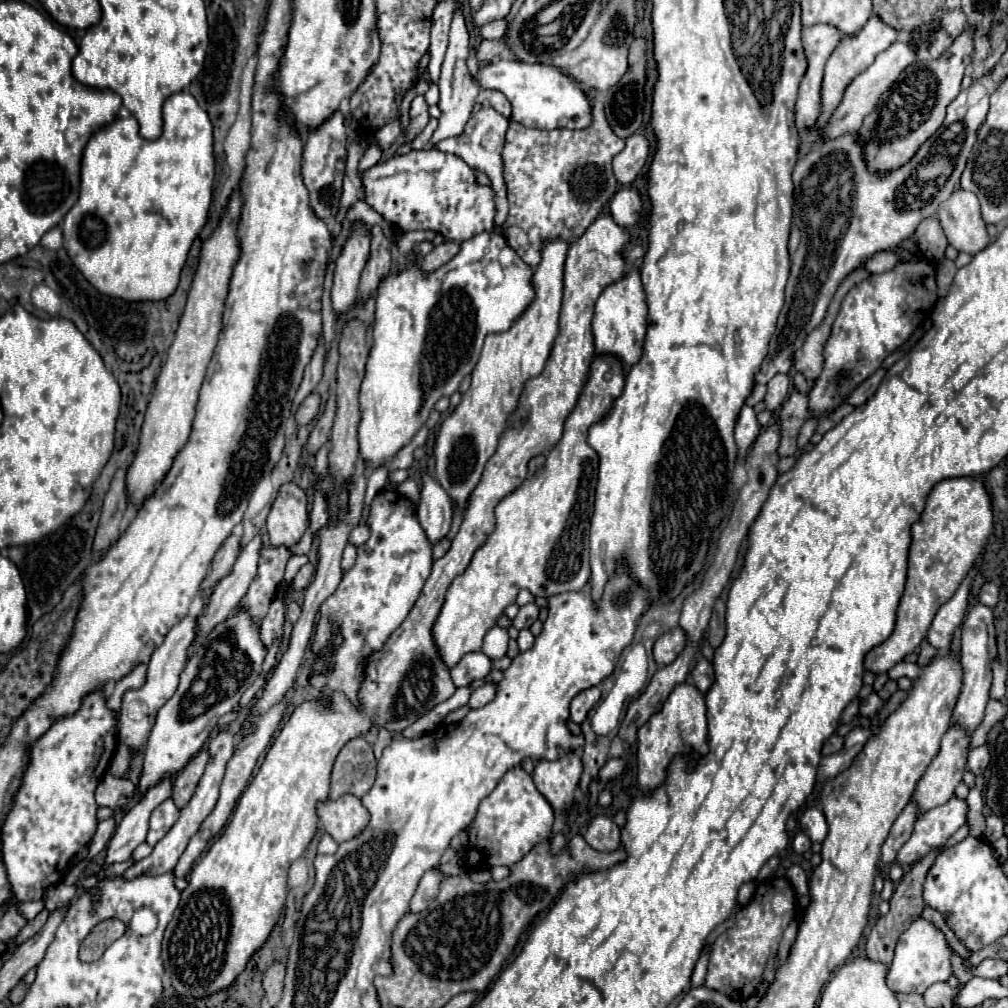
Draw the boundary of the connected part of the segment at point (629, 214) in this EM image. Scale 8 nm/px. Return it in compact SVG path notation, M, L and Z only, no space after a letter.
M623 187L609 201L609 213L611 213L613 221L621 227L635 225L639 221L639 213L641 213L641 197L637 195L635 189Z

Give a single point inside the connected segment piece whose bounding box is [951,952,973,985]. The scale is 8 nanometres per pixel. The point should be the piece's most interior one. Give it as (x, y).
(960, 970)

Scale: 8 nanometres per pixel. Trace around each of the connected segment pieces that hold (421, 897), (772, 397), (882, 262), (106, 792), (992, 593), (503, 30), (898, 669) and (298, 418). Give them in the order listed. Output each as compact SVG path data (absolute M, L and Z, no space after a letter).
M435 869L427 871L427 873L421 877L421 881L419 881L419 885L417 885L417 891L415 891L415 895L411 897L411 901L409 901L409 911L411 911L411 913L423 911L423 909L437 897L441 879L443 879L443 875L441 875L439 871L435 871Z
M779 373L775 375L769 383L767 383L767 395L765 395L765 405L769 411L777 411L781 407L781 403L787 399L789 395L789 377Z
M881 251L873 255L869 261L865 261L861 267L869 269L871 273L885 273L895 267L895 261L897 261L897 255L893 251Z
M105 775L95 791L97 803L103 803L111 809L121 807L129 801L129 797L135 793L135 785L129 779L117 779L111 775Z
M983 583L979 589L979 601L989 607L995 607L999 601L999 589L993 583Z
M503 19L493 21L493 23L489 23L489 25L485 25L481 29L481 35L483 35L483 39L499 39L499 37L505 37L507 35L507 23Z
M901 661L888 671L888 677L891 680L898 680L901 677L907 677L911 680L919 675L919 666L916 663Z
M317 393L307 395L305 401L299 405L299 409L295 411L295 423L297 423L297 425L307 425L307 423L317 415L319 403L321 403L321 399L319 399Z

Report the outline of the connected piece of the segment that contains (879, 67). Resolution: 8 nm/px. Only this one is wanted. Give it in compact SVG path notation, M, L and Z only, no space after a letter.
M895 41L889 49L885 49L883 53L879 53L877 59L873 61L873 65L851 81L851 85L845 91L845 97L843 97L841 105L835 109L831 121L823 129L823 135L835 139L835 137L845 135L849 131L857 131L859 125L863 123L863 117L867 117L867 113L871 113L871 109L877 105L879 97L897 81L897 77L903 73L905 67L909 67L915 61L915 57L917 57L917 51L907 41Z

